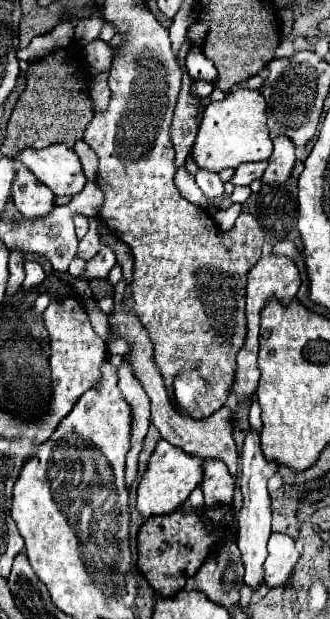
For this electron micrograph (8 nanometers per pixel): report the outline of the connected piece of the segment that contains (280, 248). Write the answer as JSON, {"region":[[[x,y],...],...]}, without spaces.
{"region":[[[287,240],[277,242],[272,249],[272,253],[283,255],[291,259],[296,259],[301,256],[295,244]]]}

